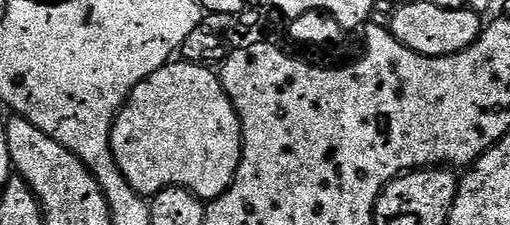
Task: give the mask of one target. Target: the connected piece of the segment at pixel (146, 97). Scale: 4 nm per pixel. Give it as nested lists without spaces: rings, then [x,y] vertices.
[[[179,59],[161,66],[133,87],[123,110],[115,116],[111,128],[111,150],[129,187],[133,187],[133,191],[140,193],[144,199],[150,199],[169,187],[181,187],[210,203],[235,181],[237,167],[243,158],[243,132],[237,111],[223,90],[220,74],[214,68],[192,65]]]

